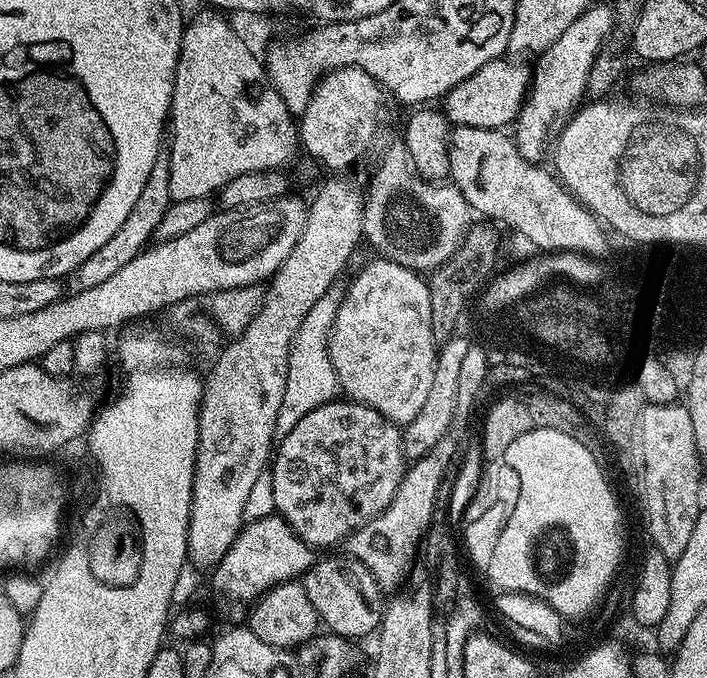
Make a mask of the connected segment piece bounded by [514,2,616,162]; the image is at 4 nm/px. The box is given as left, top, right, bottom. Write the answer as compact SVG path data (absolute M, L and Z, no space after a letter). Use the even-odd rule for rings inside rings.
M593 3L586 14L579 16L561 36L558 42L541 52L530 76L530 87L520 112L514 121L514 139L522 158L531 162L543 161L548 138L564 127L573 112L581 105L588 86L588 75L594 66L594 58L602 42L612 33L615 15L607 3Z

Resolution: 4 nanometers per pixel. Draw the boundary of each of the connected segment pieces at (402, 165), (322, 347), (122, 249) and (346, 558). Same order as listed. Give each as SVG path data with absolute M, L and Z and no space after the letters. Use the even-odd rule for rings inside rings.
M396 146L381 158L368 184L368 192L366 188L363 239L376 251L373 253L377 257L429 274L461 251L472 219L474 213L455 184L433 182L417 176L408 163L408 153L403 147Z
M336 290L318 298L318 302L314 302L314 306L310 306L310 314L306 314L306 318L302 318L302 326L298 326L298 334L294 334L286 370L285 394L282 408L278 410L277 437L281 438L290 434L290 430L293 430L306 414L310 414L310 410L317 410L318 406L337 399L338 393L341 391L328 353L328 335L332 333L332 323L340 305L340 298L341 293Z
M161 154L150 170L150 178L146 178L146 186L142 186L142 194L138 194L138 202L134 202L134 210L130 210L126 222L118 226L118 234L114 234L114 238L109 238L101 248L94 250L94 254L90 254L90 258L86 258L86 262L82 262L67 277L66 284L69 284L70 289L77 292L90 290L90 286L98 286L101 282L108 281L117 270L126 266L126 262L134 262L137 254L149 247L158 228L158 222L162 222L162 214L166 214L172 202L170 162L167 155Z
M341 554L328 556L325 560L317 559L304 573L302 583L310 606L320 615L320 623L329 633L337 636L368 636L377 631L382 619L380 583L361 560L355 556ZM328 627L328 628L327 628Z

